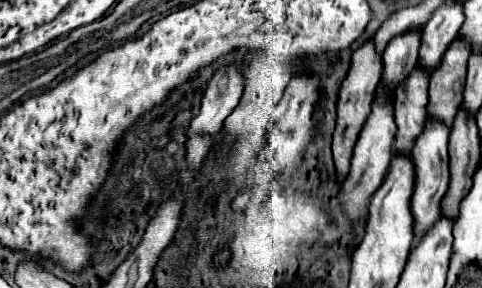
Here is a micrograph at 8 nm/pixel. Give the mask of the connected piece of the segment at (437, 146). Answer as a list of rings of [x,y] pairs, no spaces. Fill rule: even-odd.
[[[427,119],[423,133],[417,137],[413,145],[415,155],[415,195],[413,195],[413,215],[415,215],[415,243],[423,237],[423,233],[439,219],[439,203],[449,187],[449,135],[451,127],[447,127],[441,119]]]

